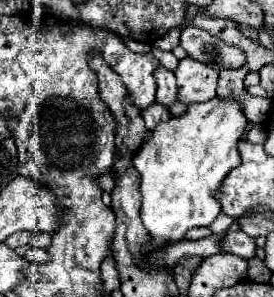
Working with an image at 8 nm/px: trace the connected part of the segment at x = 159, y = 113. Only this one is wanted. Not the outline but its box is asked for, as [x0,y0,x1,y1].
[141,102,171,130]

